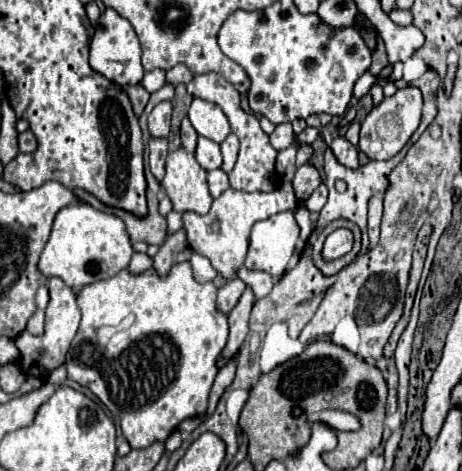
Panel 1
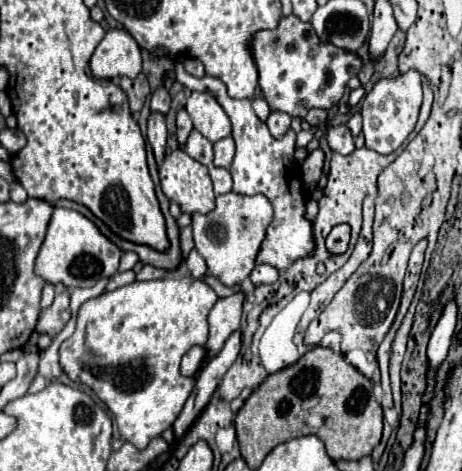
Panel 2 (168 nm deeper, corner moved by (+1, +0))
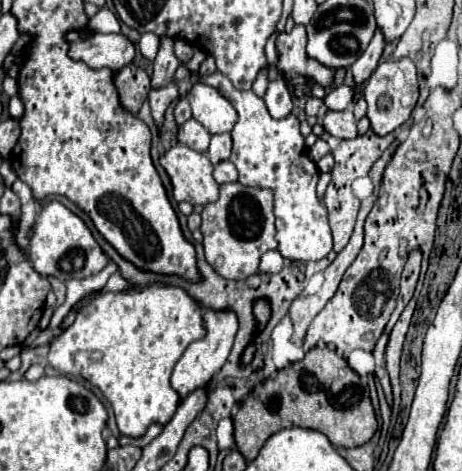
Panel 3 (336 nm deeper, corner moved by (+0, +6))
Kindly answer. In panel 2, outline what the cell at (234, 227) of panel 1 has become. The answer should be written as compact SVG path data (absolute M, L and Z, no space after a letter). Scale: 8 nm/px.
M235 192L217 196L217 206L209 214L193 214L191 226L195 248L205 258L209 274L219 278L225 286L239 286L255 266L255 256L271 218L273 208L263 194L243 196Z

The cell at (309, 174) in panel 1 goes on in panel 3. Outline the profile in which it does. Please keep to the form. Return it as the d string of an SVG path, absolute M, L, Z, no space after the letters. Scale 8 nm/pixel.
M318 138L316 140L316 144L310 148L310 156L312 156L312 160L314 162L318 162L324 154L328 154L330 152L330 146L326 144L326 140L322 140L322 138Z

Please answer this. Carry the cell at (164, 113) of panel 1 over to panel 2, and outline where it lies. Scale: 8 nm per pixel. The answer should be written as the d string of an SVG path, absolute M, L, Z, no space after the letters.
M161 86L153 92L151 96L151 112L159 112L159 114L167 114L169 112L169 106L171 106L171 96L169 92Z

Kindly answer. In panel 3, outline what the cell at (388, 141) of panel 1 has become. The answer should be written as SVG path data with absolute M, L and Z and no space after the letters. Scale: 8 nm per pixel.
M410 58L402 60L386 60L378 64L370 80L366 82L364 88L364 98L368 102L368 118L372 124L372 130L380 136L390 134L394 128L402 126L408 118L412 108L416 106L418 100L418 80L416 80L416 66Z

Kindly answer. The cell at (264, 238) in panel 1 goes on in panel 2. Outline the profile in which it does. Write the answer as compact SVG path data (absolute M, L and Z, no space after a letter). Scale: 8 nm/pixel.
M175 62L175 78L189 90L197 92L209 92L217 98L225 114L229 116L233 124L233 140L235 140L235 160L231 164L231 176L233 176L233 192L237 194L263 194L273 206L273 222L269 224L265 238L261 242L259 254L255 258L255 264L269 264L277 270L285 270L295 260L307 256L313 252L313 238L311 238L311 222L303 218L305 212L305 194L301 188L293 188L293 184L299 182L297 164L293 160L295 152L295 134L293 130L287 132L281 140L275 140L269 134L269 128L265 122L257 118L257 114L251 108L251 100L237 100L227 94L225 84L215 76L203 76L195 78L183 70L181 62Z

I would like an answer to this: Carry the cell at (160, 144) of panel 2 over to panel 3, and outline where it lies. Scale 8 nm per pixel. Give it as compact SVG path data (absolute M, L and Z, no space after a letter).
M170 82L168 86L152 88L152 90L150 90L148 102L150 102L152 116L154 116L156 124L162 124L162 120L164 120L164 110L166 110L168 106L170 106L170 102L174 102L176 98L178 98L178 86L176 86L176 82Z

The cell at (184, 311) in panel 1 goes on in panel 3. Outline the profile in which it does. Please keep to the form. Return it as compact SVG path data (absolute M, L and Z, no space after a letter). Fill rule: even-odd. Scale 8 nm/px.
M152 284L144 290L124 290L116 294L108 292L84 306L66 332L50 344L48 364L62 374L82 376L96 386L112 404L120 434L138 438L148 430L150 424L166 424L174 416L180 396L170 386L172 368L184 350L202 336L204 326L200 306L196 306L196 302L192 302L182 288ZM92 352L100 352L100 360L92 360Z

